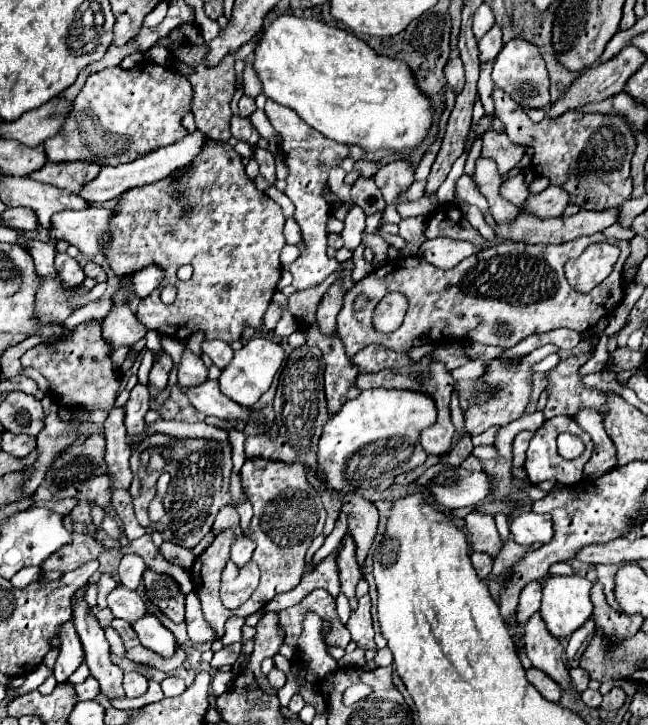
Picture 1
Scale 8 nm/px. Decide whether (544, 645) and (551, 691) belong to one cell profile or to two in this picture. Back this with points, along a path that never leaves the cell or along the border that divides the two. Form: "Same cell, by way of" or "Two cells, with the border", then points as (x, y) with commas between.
Two cells, with the border (532, 666), (544, 671), (551, 679), (559, 683), (563, 691)

